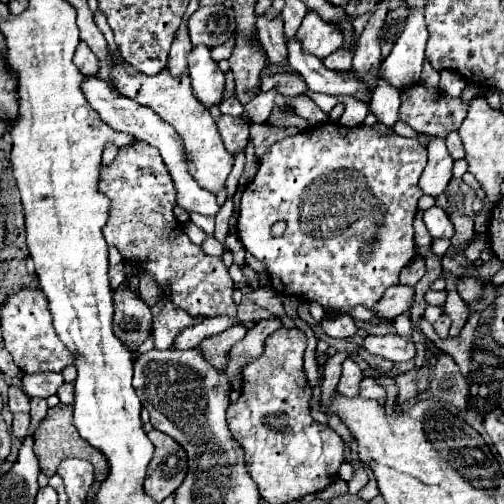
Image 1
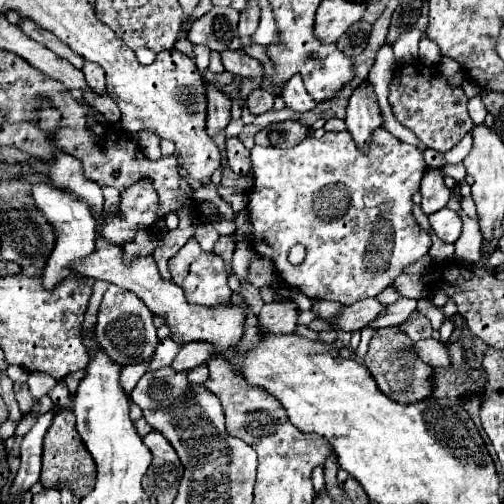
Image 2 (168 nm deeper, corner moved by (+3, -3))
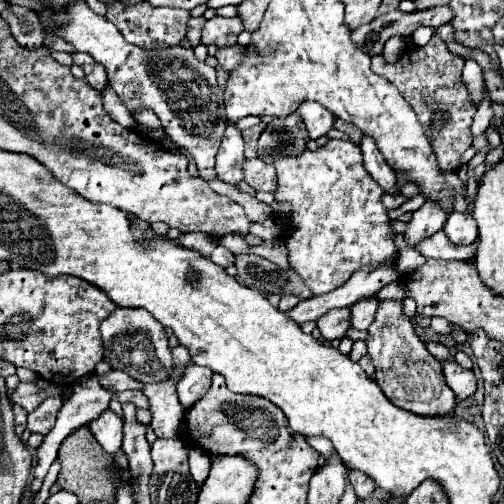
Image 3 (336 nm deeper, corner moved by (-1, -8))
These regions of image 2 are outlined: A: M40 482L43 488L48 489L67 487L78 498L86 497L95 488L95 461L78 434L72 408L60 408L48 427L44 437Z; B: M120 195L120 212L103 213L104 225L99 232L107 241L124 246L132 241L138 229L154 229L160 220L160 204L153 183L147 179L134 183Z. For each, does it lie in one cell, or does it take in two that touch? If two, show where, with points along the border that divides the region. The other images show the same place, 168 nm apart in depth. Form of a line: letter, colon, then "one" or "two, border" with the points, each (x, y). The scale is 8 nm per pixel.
A: one
B: one

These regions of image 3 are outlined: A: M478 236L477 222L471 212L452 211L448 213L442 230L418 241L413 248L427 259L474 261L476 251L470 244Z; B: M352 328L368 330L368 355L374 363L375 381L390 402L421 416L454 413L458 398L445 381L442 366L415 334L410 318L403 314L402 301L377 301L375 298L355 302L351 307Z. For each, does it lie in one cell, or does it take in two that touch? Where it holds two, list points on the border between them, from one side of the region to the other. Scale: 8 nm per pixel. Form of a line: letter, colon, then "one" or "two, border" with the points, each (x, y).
A: two, border (442, 228), (442, 231), (453, 243), (469, 246)
B: two, border (379, 301), (376, 313), (368, 329)

